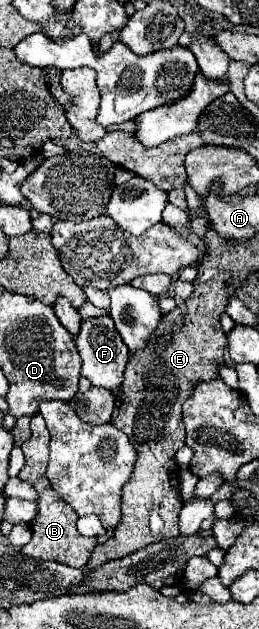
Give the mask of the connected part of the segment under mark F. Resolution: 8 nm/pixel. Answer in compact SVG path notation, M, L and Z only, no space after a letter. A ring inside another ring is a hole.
M110 316L90 318L82 322L82 330L76 338L76 346L82 358L82 376L90 380L92 386L116 392L122 386L124 380L124 366L128 362L128 348L118 336L118 330L114 328L114 320Z

